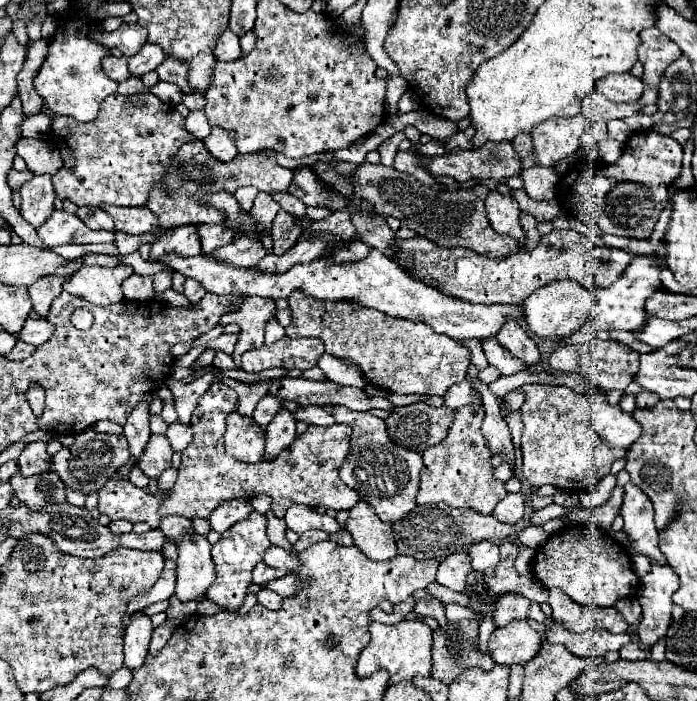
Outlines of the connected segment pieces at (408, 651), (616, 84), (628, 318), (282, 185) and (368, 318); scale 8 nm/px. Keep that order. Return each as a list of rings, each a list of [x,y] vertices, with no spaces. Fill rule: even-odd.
[[[399,621],[395,625],[371,623],[371,643],[363,649],[357,675],[369,675],[371,671],[383,667],[391,675],[391,685],[399,681],[411,681],[415,675],[431,675],[431,627],[425,621]]]
[[[611,73],[597,83],[597,91],[601,91],[609,101],[615,103],[631,103],[637,101],[643,93],[641,79],[633,77],[631,73]]]
[[[633,257],[633,261],[629,263],[629,267],[621,273],[621,277],[611,283],[609,287],[597,287],[593,293],[597,297],[597,305],[593,309],[593,313],[587,317],[585,325],[581,329],[577,329],[575,333],[571,333],[569,337],[559,339],[559,343],[565,345],[577,345],[577,343],[589,343],[597,337],[599,331],[611,331],[611,329],[621,329],[621,331],[635,331],[643,325],[643,321],[647,319],[647,313],[643,311],[645,301],[659,291],[661,279],[659,279],[661,269],[655,263],[655,257]]]
[[[189,141],[181,145],[181,149],[175,153],[171,165],[167,167],[167,175],[161,181],[155,181],[147,199],[147,209],[151,209],[157,219],[161,229],[177,229],[183,225],[197,225],[197,223],[223,223],[225,213],[201,203],[201,197],[205,193],[217,193],[217,191],[227,191],[235,193],[243,185],[253,185],[259,191],[287,191],[287,185],[291,183],[291,171],[281,167],[275,157],[271,155],[271,149],[263,149],[259,153],[247,153],[247,155],[237,155],[235,161],[223,163],[215,161],[203,141]]]
[[[295,293],[295,297],[289,297],[289,309],[291,309],[291,325],[285,327],[287,337],[321,339],[325,345],[325,353],[337,359],[351,359],[355,365],[359,365],[369,385],[387,389],[391,393],[401,393],[401,395],[443,397],[451,385],[461,383],[467,377],[467,367],[471,365],[471,351],[465,345],[453,341],[451,337],[443,337],[435,333],[431,327],[423,323],[393,319],[373,309],[359,309],[359,305],[351,305],[349,301],[337,301],[335,305],[319,305],[319,301],[307,301],[303,293]]]

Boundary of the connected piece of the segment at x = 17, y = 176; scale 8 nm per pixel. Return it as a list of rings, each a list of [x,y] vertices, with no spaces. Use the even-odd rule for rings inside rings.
[[[9,171],[9,175],[7,175],[7,183],[13,187],[13,189],[19,189],[21,187],[21,183],[25,183],[27,179],[31,179],[33,177],[33,173],[31,171],[23,171],[23,173],[19,173],[19,171]]]

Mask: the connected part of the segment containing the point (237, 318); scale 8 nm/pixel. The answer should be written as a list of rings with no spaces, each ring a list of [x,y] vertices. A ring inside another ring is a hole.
[[[247,297],[243,305],[229,313],[229,323],[237,323],[241,327],[239,333],[239,343],[235,347],[233,359],[241,367],[241,353],[263,345],[263,335],[265,335],[265,325],[277,315],[277,307],[273,299],[263,299],[263,297]]]

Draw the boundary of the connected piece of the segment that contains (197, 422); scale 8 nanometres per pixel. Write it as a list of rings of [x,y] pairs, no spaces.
[[[211,385],[209,391],[199,399],[199,405],[191,417],[193,441],[181,453],[179,479],[171,489],[171,495],[165,499],[153,497],[149,491],[133,487],[129,481],[119,485],[119,481],[109,479],[107,485],[99,491],[99,513],[107,515],[111,521],[127,519],[131,523],[143,521],[153,529],[159,527],[161,517],[167,515],[183,515],[187,519],[203,517],[207,519],[211,511],[215,511],[227,499],[249,499],[259,493],[267,493],[273,499],[273,513],[277,517],[285,517],[285,511],[291,505],[303,503],[309,507],[331,507],[335,511],[351,509],[359,503],[359,493],[351,491],[339,479],[339,465],[343,465],[349,453],[349,425],[331,425],[331,427],[315,427],[299,435],[275,461],[259,461],[259,463],[243,463],[231,459],[223,447],[225,419],[235,411],[235,391],[227,385]]]

